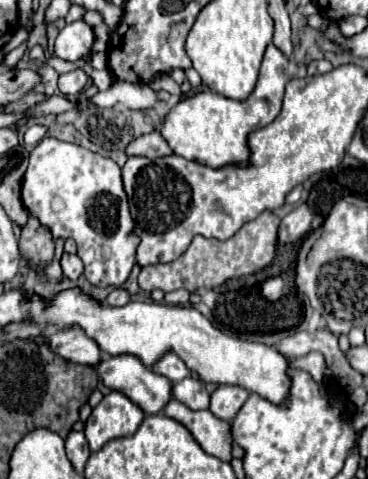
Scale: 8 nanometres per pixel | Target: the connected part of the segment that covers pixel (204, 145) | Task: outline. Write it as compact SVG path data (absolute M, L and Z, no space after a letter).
M270 43L264 53L260 77L248 99L228 99L220 93L212 93L210 89L198 91L190 97L180 99L180 103L170 109L158 131L162 133L170 149L188 161L198 161L208 167L222 167L226 163L246 165L250 155L250 151L246 149L246 137L250 131L260 129L276 119L282 109L284 85L288 83L288 79L288 59Z

